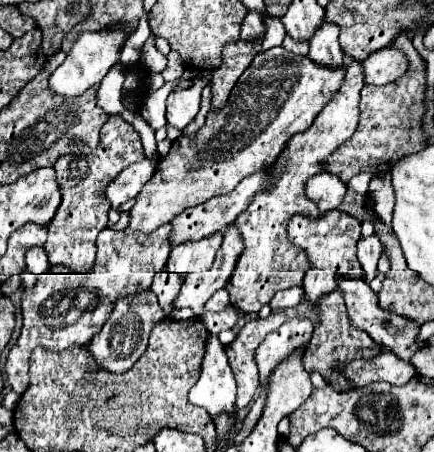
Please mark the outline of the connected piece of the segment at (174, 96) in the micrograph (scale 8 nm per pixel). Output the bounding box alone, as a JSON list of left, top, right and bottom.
[166,71,212,129]

